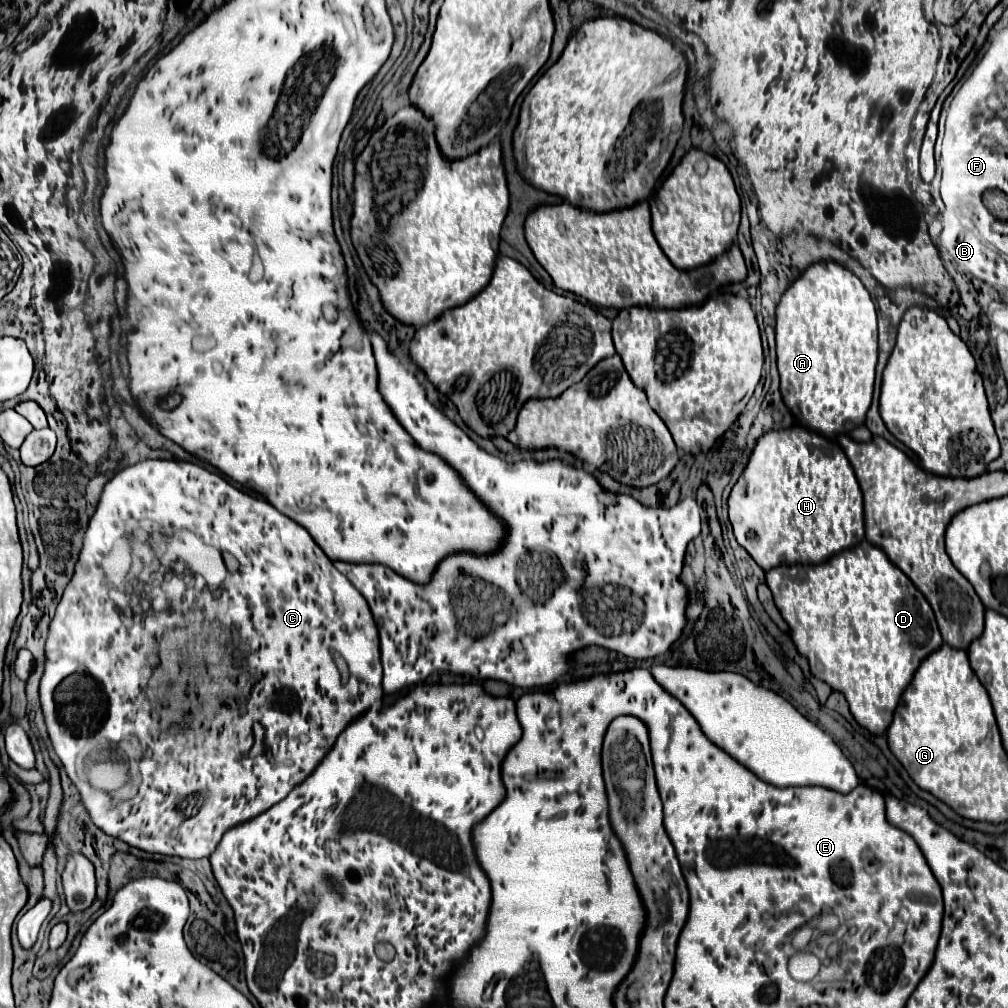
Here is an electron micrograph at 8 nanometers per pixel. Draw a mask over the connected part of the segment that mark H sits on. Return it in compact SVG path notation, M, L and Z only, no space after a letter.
M802 426L768 430L758 438L744 472L730 492L728 506L738 544L748 550L762 570L780 566L782 558L788 564L818 564L864 538L862 492L844 450L822 434Z

